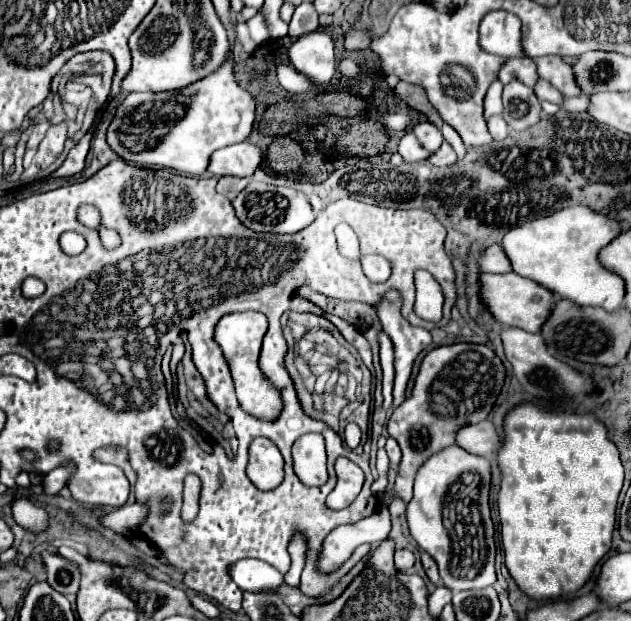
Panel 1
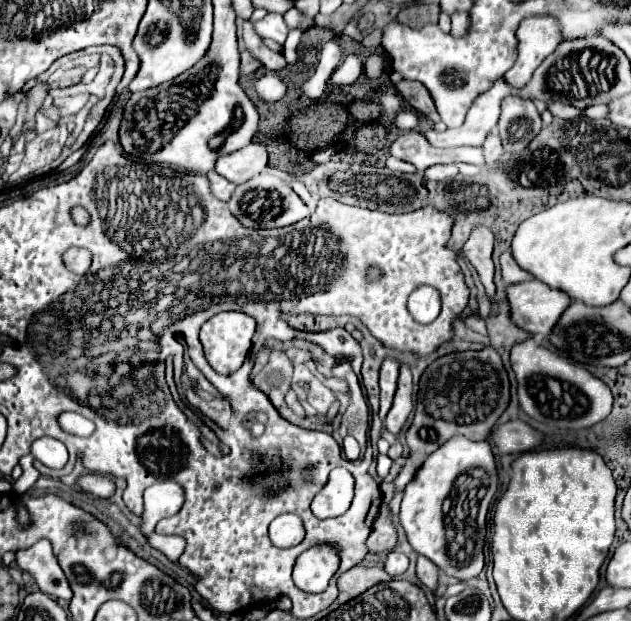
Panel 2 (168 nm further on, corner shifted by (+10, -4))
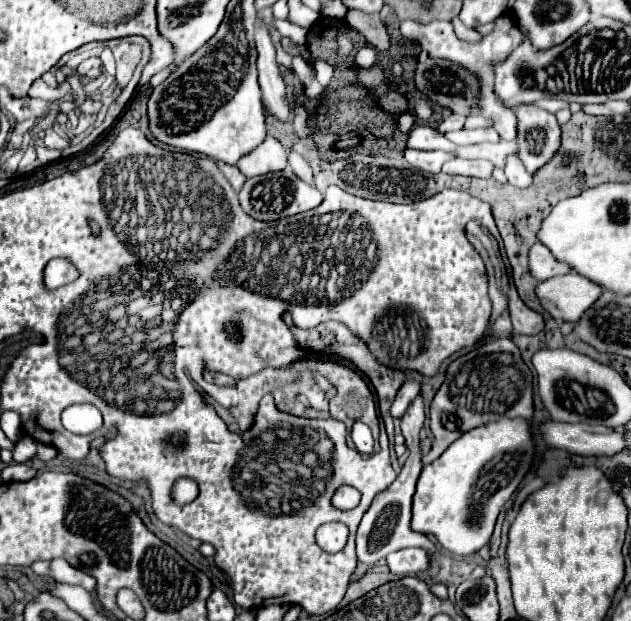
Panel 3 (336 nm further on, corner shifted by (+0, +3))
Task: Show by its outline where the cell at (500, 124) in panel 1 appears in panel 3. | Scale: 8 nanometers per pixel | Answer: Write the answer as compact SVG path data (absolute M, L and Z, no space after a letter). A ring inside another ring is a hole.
M518 155L508 157L504 171L506 171L508 183L510 183L510 185L514 185L514 187L528 187L528 185L532 183L532 177L528 175L528 171L526 171L524 163L520 163Z

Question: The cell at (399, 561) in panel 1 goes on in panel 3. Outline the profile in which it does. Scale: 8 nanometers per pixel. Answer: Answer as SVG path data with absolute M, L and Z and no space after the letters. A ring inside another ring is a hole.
M400 549L388 555L388 567L396 575L414 575L428 567L428 553L424 549Z

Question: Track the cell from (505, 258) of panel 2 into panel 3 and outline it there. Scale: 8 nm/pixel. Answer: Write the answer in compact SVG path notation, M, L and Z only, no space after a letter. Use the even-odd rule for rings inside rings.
M534 243L532 249L528 251L528 265L530 265L530 275L536 281L544 281L556 275L570 273L570 267L566 263L556 261L542 243Z

